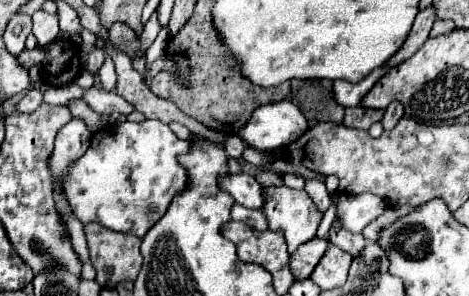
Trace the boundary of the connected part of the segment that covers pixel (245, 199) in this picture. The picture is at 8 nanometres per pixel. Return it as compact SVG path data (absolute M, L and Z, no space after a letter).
M228 174L228 176L222 176L220 186L240 206L252 208L252 210L262 210L264 208L262 186L256 182L254 176L250 176L250 174Z

